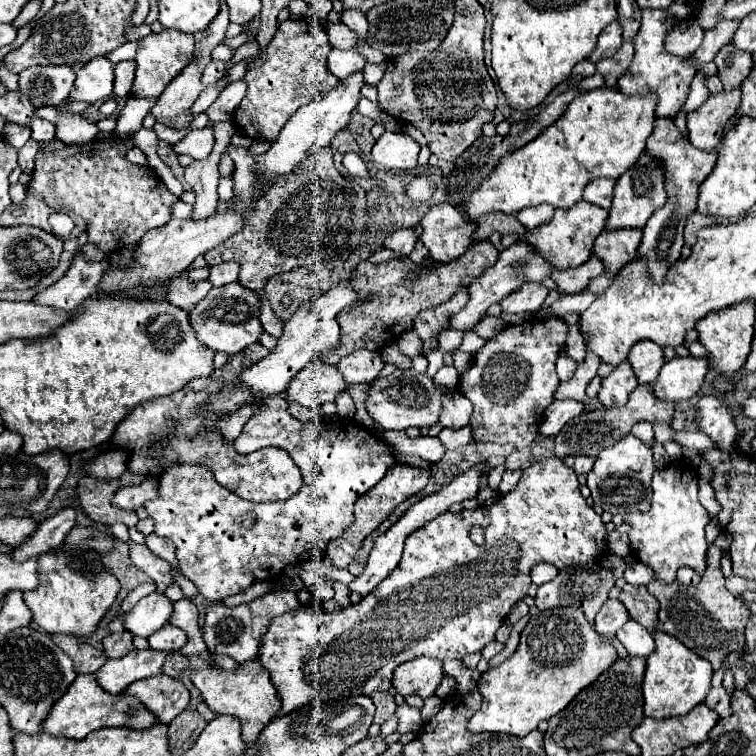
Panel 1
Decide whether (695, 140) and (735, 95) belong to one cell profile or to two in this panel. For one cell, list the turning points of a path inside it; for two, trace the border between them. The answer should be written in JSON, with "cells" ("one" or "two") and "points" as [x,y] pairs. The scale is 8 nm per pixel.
{"cells":"one","points":[[714,120]]}

